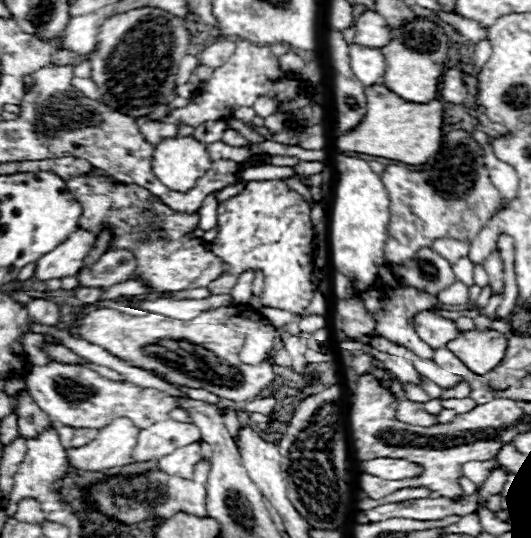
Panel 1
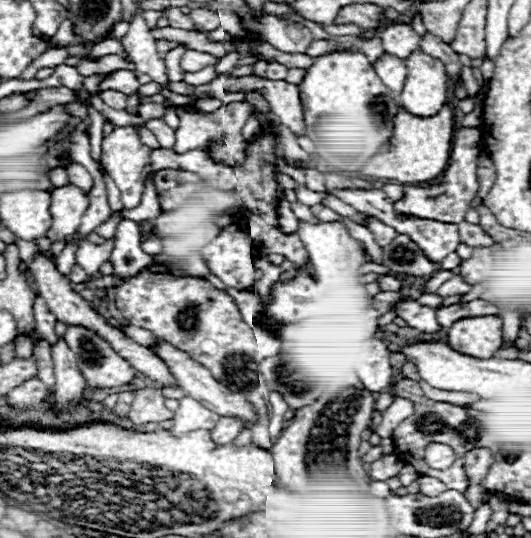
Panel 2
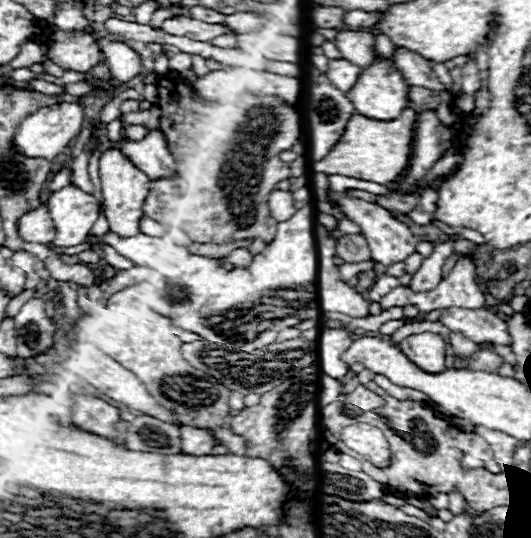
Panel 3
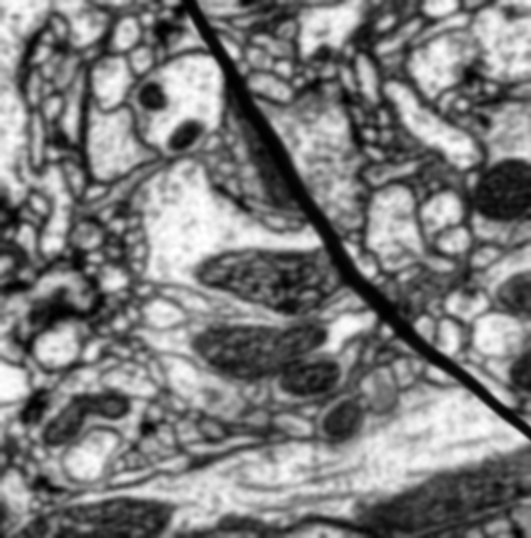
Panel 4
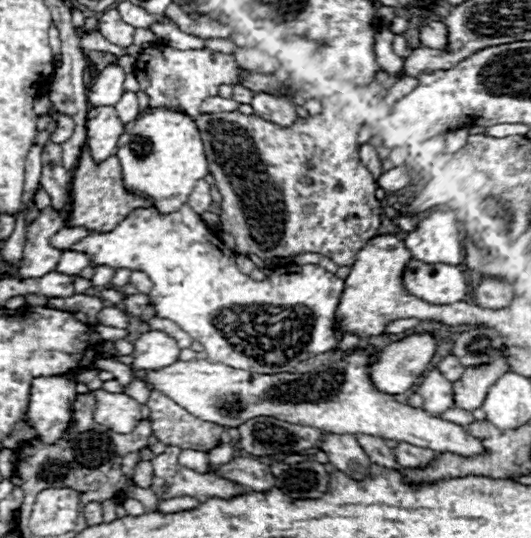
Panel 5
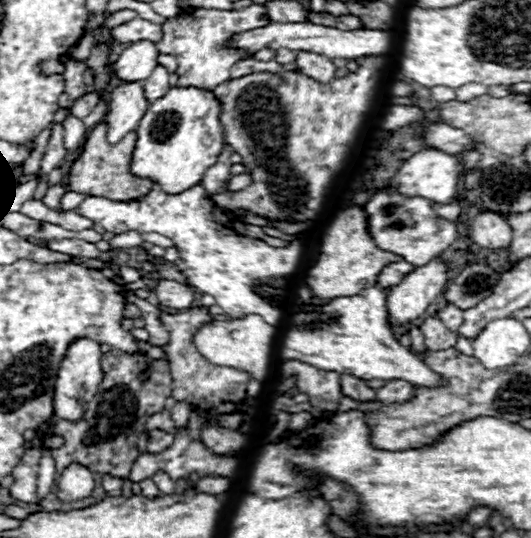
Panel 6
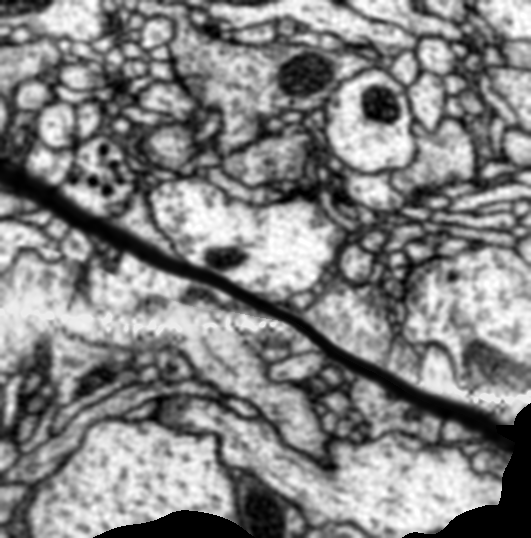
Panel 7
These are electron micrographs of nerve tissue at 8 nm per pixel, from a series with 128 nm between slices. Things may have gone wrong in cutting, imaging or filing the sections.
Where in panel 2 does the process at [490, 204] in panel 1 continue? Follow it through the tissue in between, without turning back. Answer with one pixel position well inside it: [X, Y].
[447, 201]

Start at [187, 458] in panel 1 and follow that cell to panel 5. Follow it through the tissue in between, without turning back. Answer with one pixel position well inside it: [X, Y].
[255, 476]

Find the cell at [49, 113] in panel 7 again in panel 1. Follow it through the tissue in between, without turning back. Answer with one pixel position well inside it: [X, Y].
[63, 260]

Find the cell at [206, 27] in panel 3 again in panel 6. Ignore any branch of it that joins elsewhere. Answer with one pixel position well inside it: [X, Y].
[292, 11]

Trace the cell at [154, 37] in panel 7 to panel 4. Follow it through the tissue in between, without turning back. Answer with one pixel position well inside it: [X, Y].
[461, 150]

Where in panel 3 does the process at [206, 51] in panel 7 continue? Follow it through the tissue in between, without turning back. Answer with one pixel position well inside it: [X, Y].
[216, 179]

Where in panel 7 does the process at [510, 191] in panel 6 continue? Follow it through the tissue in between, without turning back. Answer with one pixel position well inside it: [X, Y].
[4, 67]

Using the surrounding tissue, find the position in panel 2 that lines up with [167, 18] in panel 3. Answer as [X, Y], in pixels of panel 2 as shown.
[178, 16]

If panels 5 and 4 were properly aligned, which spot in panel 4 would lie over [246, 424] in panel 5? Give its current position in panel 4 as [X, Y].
[275, 374]

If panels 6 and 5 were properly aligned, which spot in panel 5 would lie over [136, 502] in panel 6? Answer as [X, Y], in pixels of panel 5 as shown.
[119, 528]

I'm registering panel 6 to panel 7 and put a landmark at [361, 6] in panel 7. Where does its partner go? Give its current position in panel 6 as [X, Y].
[205, 33]

